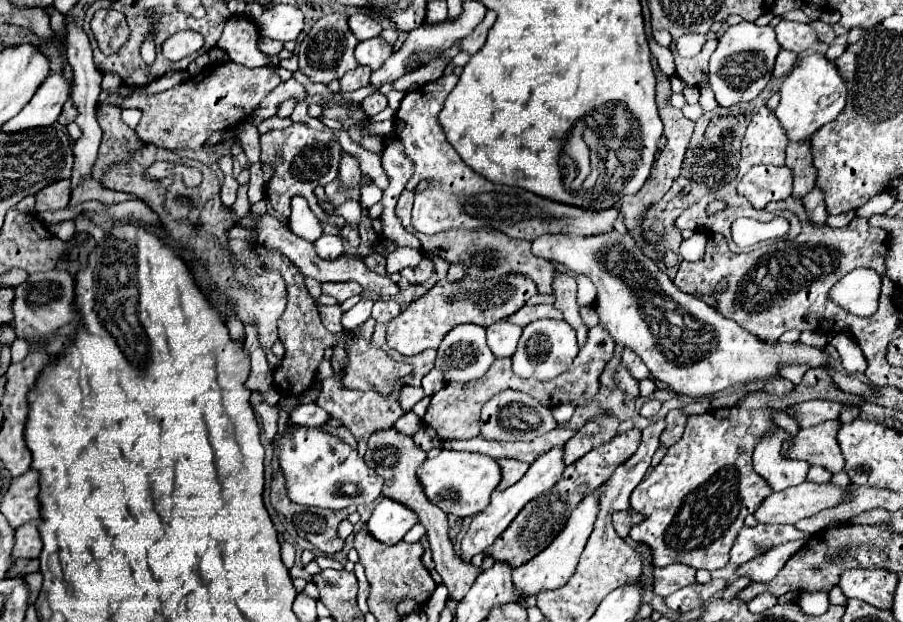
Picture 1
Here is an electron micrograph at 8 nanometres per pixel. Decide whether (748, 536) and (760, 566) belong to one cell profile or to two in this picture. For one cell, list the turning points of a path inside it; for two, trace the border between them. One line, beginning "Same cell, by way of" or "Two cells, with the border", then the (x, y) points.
Two cells, with the border (737, 568), (783, 543), (796, 540), (806, 542)

